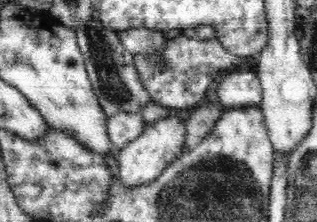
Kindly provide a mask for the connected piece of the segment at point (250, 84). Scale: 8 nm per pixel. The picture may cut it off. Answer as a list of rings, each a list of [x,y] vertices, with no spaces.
[[[245,67],[233,73],[221,75],[217,87],[213,91],[213,99],[219,101],[223,107],[243,109],[243,107],[260,107],[263,99],[263,88],[255,69]]]

